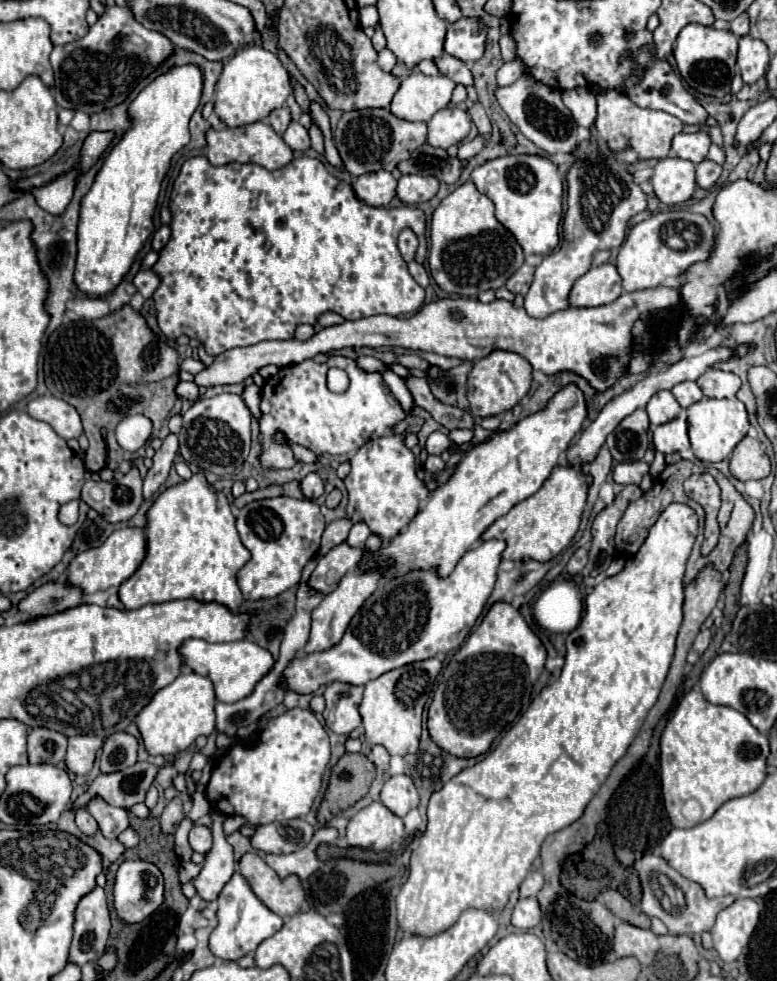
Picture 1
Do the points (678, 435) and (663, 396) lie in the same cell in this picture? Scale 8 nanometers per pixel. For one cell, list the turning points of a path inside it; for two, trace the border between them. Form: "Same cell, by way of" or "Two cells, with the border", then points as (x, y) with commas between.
Two cells, with the border (652, 428), (656, 426), (661, 426), (662, 424), (666, 424), (666, 422), (670, 422), (670, 420), (677, 418), (682, 412)

